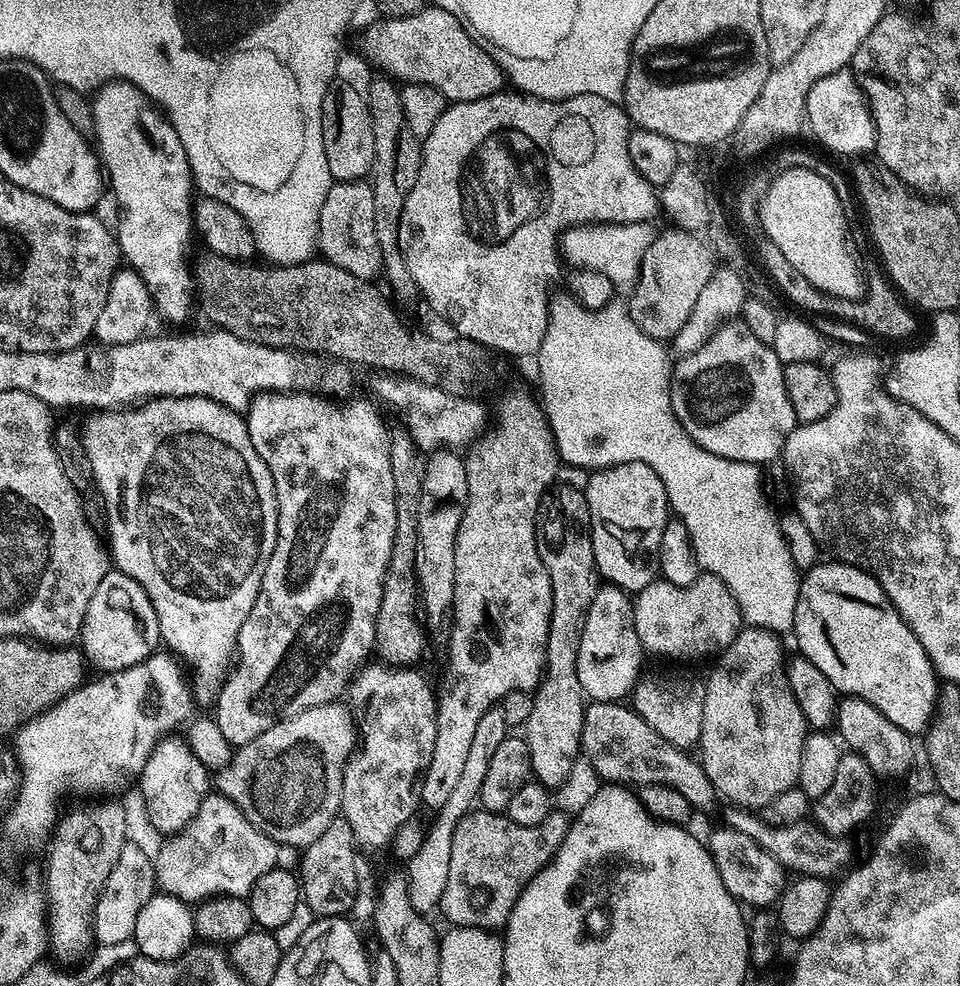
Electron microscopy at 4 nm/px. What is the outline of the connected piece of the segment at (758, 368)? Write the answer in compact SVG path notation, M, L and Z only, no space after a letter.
M725 326L720 328L712 335L711 338L702 345L698 350L694 350L689 356L680 356L675 361L672 370L672 409L678 418L678 422L686 430L686 434L698 446L702 446L710 454L721 456L727 460L737 460L738 462L746 462L747 464L767 465L767 460L772 460L781 455L784 451L784 443L790 433L794 431L798 423L794 414L794 406L790 406L790 398L786 398L786 390L784 389L784 365L774 354L771 344L764 344L757 338L755 331L747 332L744 328L732 328L736 326Z

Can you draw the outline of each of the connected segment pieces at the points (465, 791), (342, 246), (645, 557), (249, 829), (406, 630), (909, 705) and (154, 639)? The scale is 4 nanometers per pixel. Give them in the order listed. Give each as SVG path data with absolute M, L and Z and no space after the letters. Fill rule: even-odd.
M498 708L490 709L479 719L478 727L474 730L473 741L467 748L465 765L462 766L461 777L454 786L453 793L437 811L436 820L429 825L418 852L406 862L406 879L410 904L419 912L428 914L439 905L442 890L445 889L447 875L450 870L450 851L453 842L453 832L457 822L467 816L479 801L483 779L486 778L487 767L490 766L490 757L498 750L498 746L508 735L508 727L502 712Z
M364 180L333 183L332 189L326 194L326 202L322 202L318 248L323 259L354 274L354 278L375 281L381 275L384 259L378 246L378 230L374 230L374 194L371 183Z
M622 462L593 471L583 494L590 510L597 573L607 583L615 584L629 594L637 594L658 576L659 543L662 542L663 528L670 519L670 505L662 478L642 462Z
M226 795L205 796L194 818L180 831L171 833L165 839L168 841L154 852L157 889L185 902L203 902L213 896L247 897L254 882L277 867L278 845L244 811Z
M416 510L410 511L408 520L397 519L394 546L391 550L388 572L384 575L384 597L380 603L380 613L376 619L375 655L381 656L393 669L411 669L419 665L428 648L428 636L416 617L422 608L418 599L416 581L416 551L418 550L418 520Z
M817 562L803 573L792 623L792 632L800 647L797 648L799 655L814 662L814 666L818 666L818 670L830 678L837 693L870 702L870 706L886 714L886 718L890 718L890 722L894 722L894 726L903 732L921 733L931 719L938 698L938 677L928 655L872 575L855 564L831 563Z
M108 571L102 582L98 582L98 590L94 590L94 598L90 598L90 606L86 606L80 627L78 645L83 659L87 663L89 660L97 673L117 672L143 662L157 651L160 643L158 614L145 591L125 572ZM132 600L140 600L140 620L132 609Z

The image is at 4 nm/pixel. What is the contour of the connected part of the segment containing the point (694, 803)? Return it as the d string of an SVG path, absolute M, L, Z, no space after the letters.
M592 702L584 709L584 735L582 737L582 752L586 759L593 765L599 776L604 782L620 782L625 776L633 785L642 784L665 784L674 790L678 790L678 794L682 794L682 798L686 798L686 802L697 813L712 812L716 808L716 800L718 801L718 793L714 782L710 782L710 778L706 774L706 770L701 766L699 759L695 755L689 754L685 749L675 748L670 742L666 742L666 738L662 738L654 731L652 727L642 717L637 716L635 711L628 710L625 714L620 706L613 707L608 702Z

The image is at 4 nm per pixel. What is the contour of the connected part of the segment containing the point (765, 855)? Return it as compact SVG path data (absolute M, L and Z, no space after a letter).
M721 826L709 840L706 840L706 847L718 866L718 874L722 874L726 890L741 905L753 904L753 909L764 910L779 901L786 887L786 870L769 852L762 850L762 846L754 842L754 838L736 832L733 828Z

